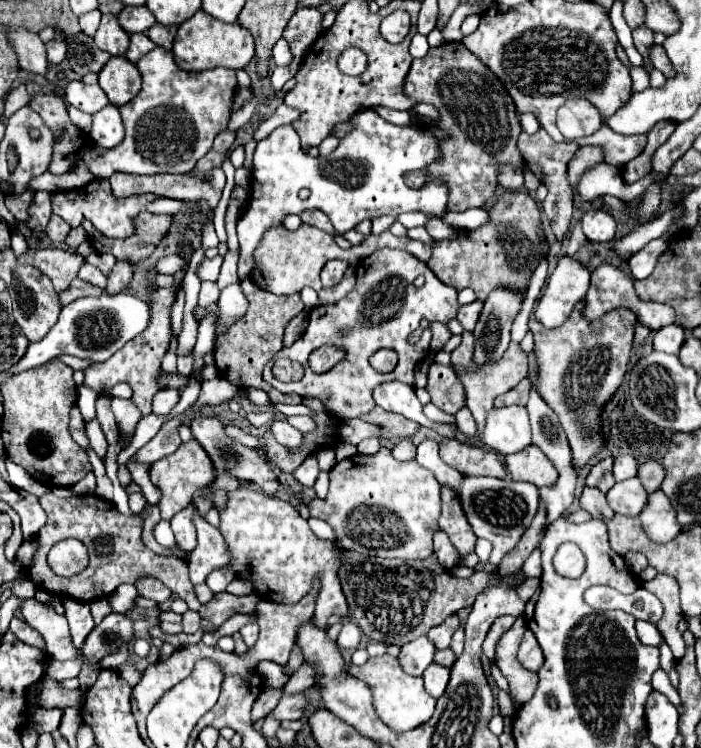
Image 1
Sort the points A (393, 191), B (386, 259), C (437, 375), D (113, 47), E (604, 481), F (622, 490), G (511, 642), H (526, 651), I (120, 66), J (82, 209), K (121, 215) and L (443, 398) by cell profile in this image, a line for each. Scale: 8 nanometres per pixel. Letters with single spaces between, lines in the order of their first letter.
A
B
C L
D
E
F
G
H
I
J K

